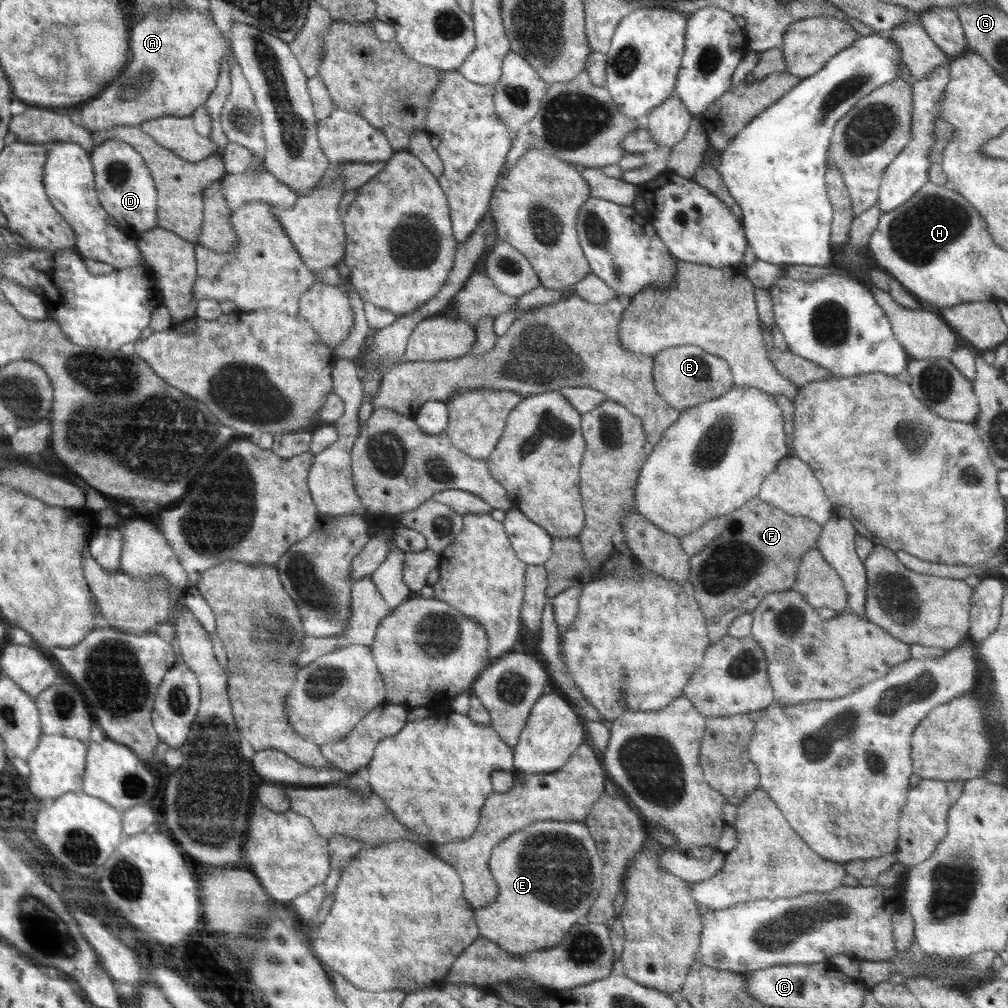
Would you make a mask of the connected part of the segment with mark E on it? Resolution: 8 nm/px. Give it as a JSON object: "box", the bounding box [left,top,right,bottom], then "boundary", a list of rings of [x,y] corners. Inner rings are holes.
{"box":[474,821,603,956],"boundary":[[[537,821],[512,832],[492,849],[488,866],[499,893],[492,904],[474,909],[475,921],[481,936],[495,942],[511,955],[520,956],[530,951],[553,948],[573,924],[587,922],[589,908],[603,889],[603,862],[584,822]]]}

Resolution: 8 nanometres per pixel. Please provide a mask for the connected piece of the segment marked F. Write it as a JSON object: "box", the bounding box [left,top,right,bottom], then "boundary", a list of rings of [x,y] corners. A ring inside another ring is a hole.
{"box":[688,495,823,643],"boundary":[[[756,495],[744,506],[725,516],[727,526],[718,539],[707,545],[702,552],[688,558],[690,564],[689,584],[693,588],[695,600],[706,620],[709,639],[717,643],[727,635],[729,625],[736,617],[752,614],[769,592],[782,592],[792,589],[796,572],[804,553],[816,548],[823,525],[806,516],[794,516],[768,504]]]}

